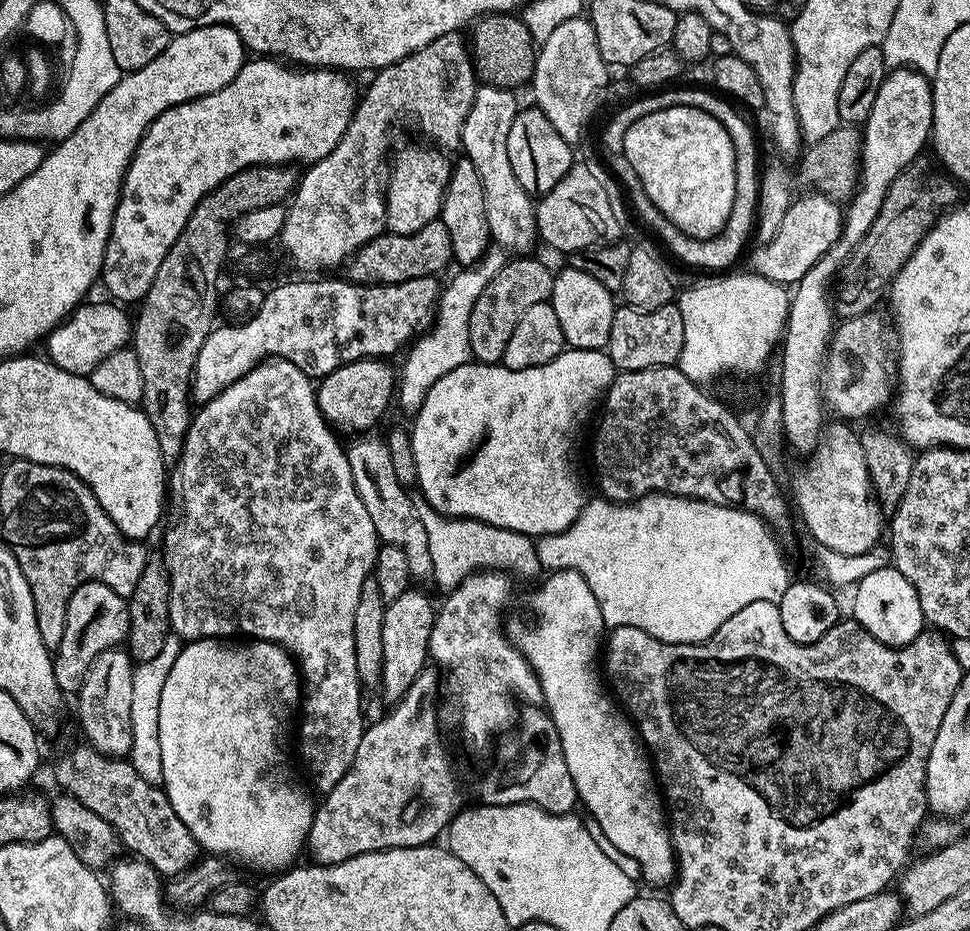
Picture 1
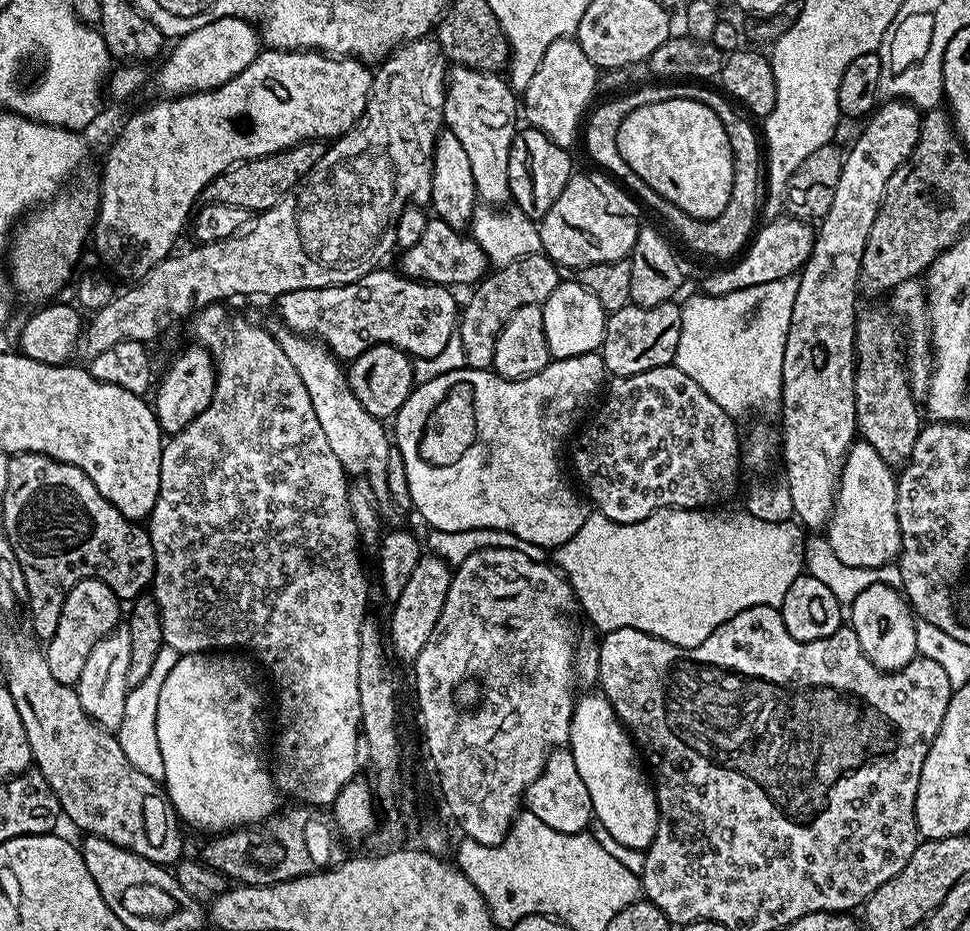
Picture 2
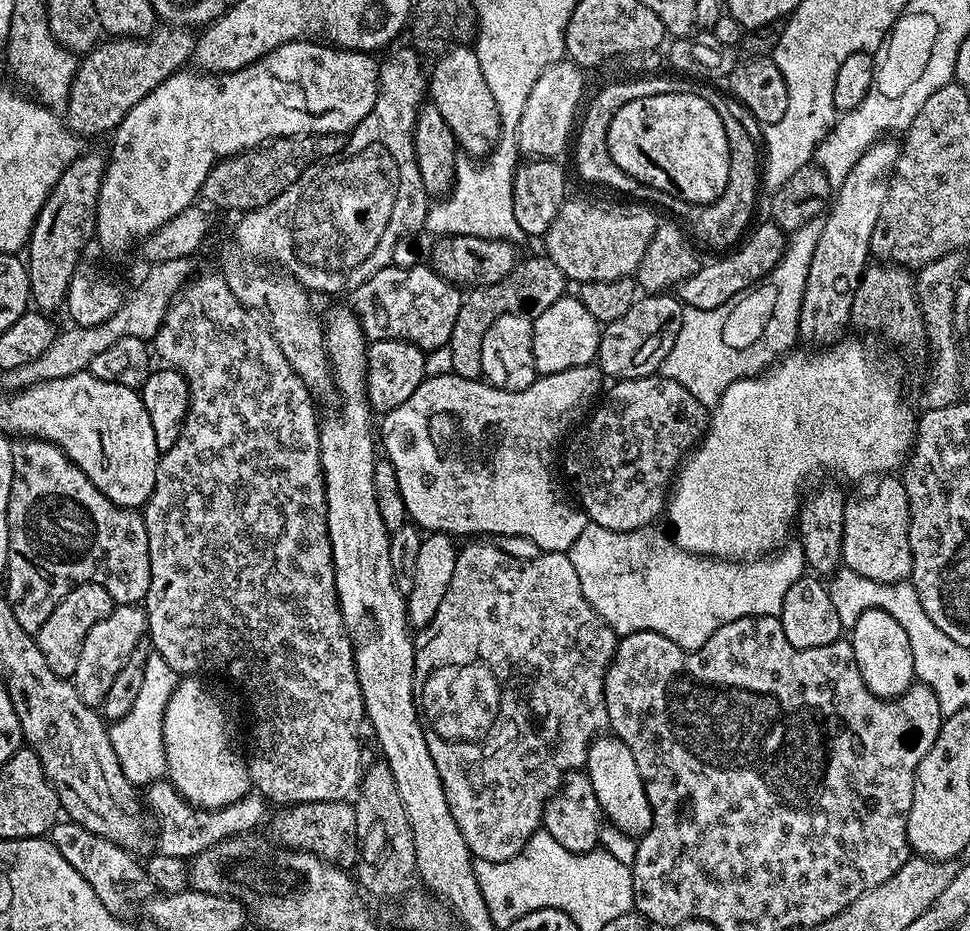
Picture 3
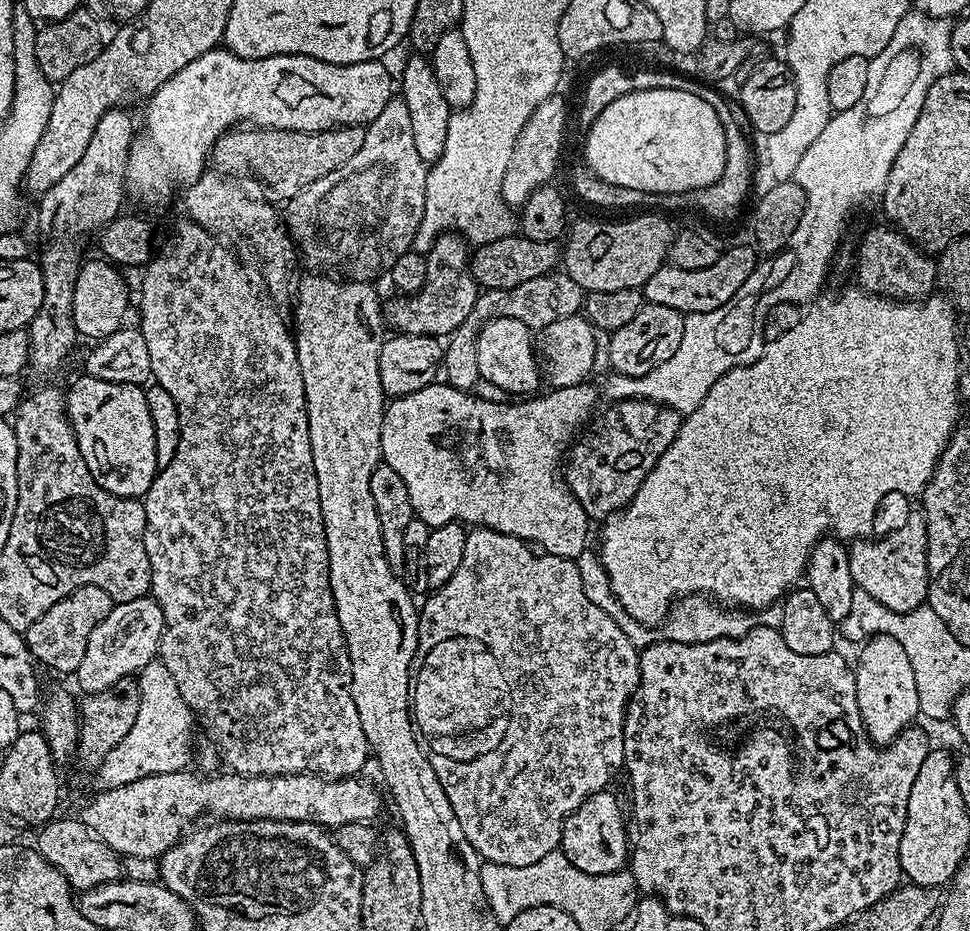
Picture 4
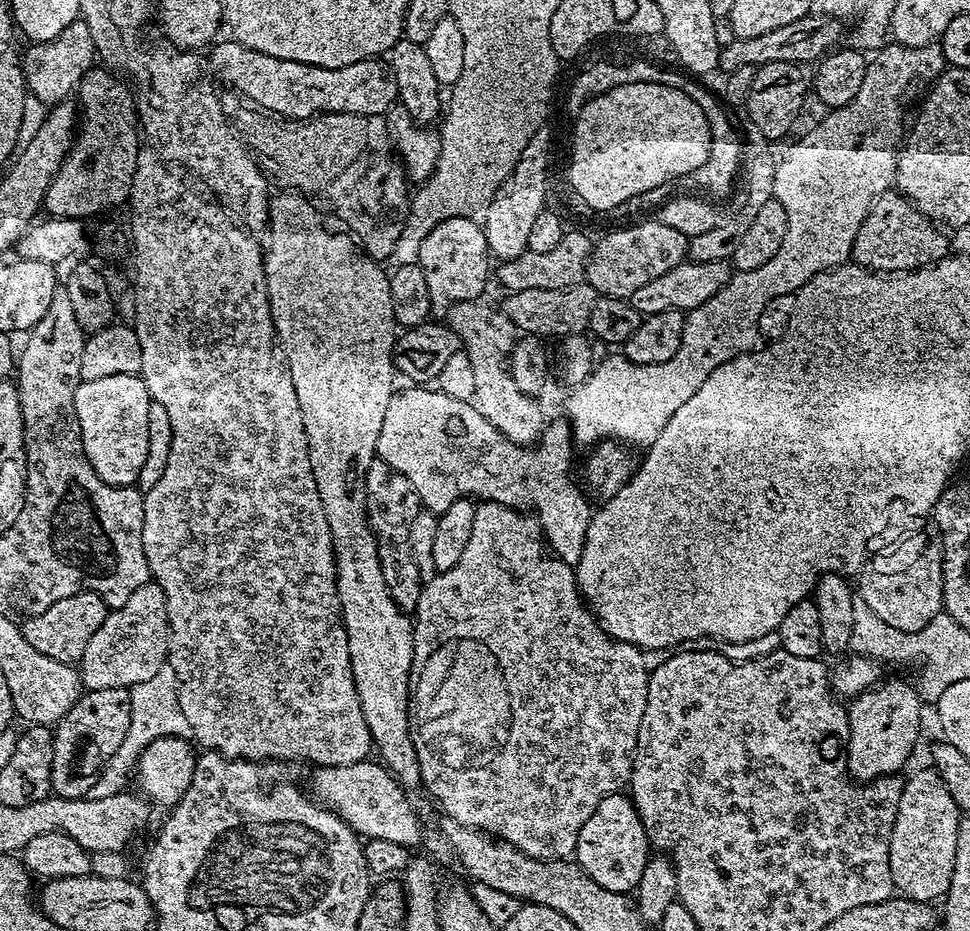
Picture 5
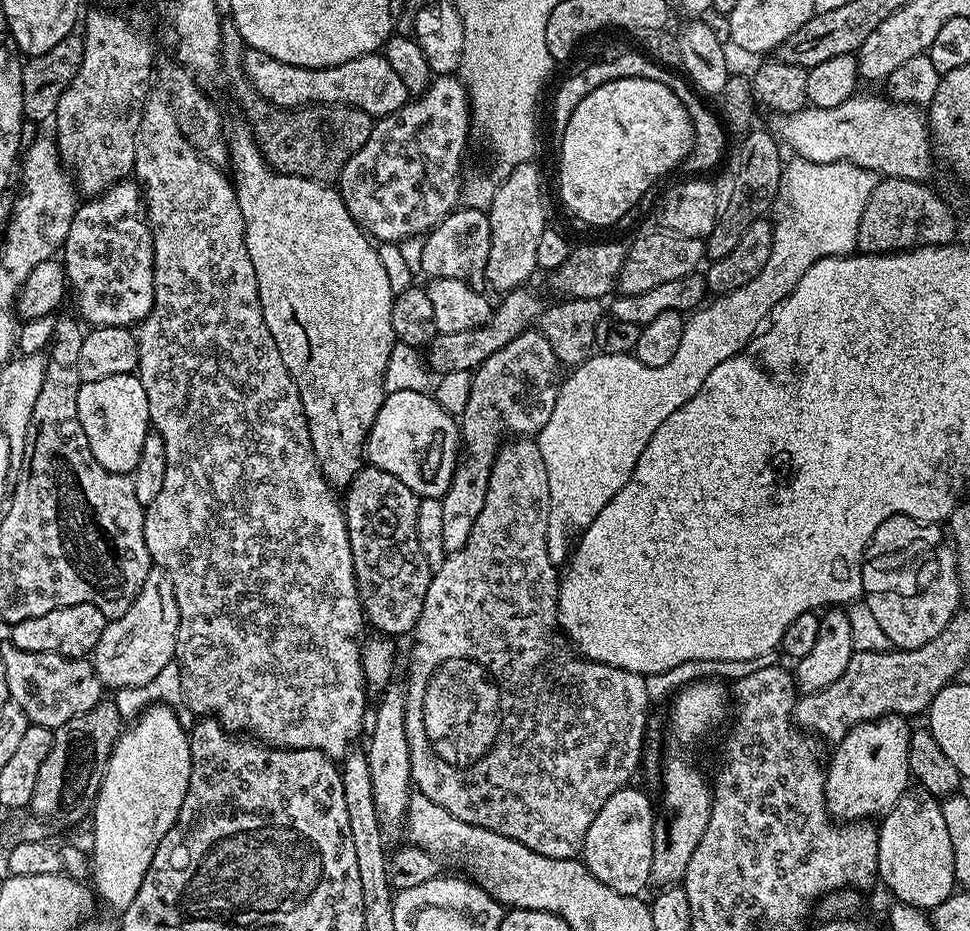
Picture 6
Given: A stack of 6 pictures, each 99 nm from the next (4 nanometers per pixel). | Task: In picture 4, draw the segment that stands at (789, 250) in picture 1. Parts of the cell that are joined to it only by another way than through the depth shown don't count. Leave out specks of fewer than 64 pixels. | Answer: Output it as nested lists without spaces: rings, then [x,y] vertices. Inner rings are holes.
[[[736,244],[733,248],[725,247],[718,262],[702,266],[702,270],[682,270],[665,262],[661,268],[654,270],[654,274],[650,274],[650,278],[646,278],[642,295],[647,303],[670,306],[670,310],[678,310],[681,314],[718,310],[718,306],[726,306],[726,302],[730,302],[730,298],[738,294],[742,282],[750,278],[757,263],[757,249],[752,246],[747,248],[744,244]]]

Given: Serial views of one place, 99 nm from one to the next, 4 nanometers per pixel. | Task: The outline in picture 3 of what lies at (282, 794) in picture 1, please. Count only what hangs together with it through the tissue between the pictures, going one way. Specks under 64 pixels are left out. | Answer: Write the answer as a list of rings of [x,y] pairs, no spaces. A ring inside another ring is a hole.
[[[184,678],[177,683],[176,689],[170,694],[170,702],[166,706],[164,715],[164,745],[166,746],[166,762],[168,763],[167,779],[180,793],[192,804],[197,804],[199,808],[221,808],[230,806],[230,802],[238,802],[238,798],[249,795],[252,788],[252,779],[248,773],[248,762],[245,753],[240,753],[240,748],[236,745],[236,740],[232,737],[232,728],[228,725],[228,712],[220,705],[220,700],[203,684],[200,678]]]

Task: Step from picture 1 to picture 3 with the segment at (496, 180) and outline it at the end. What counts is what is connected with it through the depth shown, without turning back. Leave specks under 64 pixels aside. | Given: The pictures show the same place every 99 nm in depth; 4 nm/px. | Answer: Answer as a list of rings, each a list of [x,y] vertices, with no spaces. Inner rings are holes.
[[[452,46],[433,68],[426,80],[426,92],[431,103],[442,110],[442,118],[454,130],[454,138],[469,157],[484,158],[496,147],[500,133],[500,111],[490,94],[490,86],[482,76],[482,66],[478,66],[476,49],[472,46]]]

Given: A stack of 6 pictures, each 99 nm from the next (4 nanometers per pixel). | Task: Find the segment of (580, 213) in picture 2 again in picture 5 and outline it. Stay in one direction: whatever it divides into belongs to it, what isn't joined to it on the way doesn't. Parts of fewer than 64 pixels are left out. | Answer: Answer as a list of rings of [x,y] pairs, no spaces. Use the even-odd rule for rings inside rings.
[[[644,218],[641,224],[608,232],[595,241],[592,257],[588,260],[586,282],[600,296],[613,296],[619,300],[631,298],[634,290],[662,278],[666,270],[685,263],[688,254],[689,237],[678,234],[671,226],[662,226],[658,218]]]

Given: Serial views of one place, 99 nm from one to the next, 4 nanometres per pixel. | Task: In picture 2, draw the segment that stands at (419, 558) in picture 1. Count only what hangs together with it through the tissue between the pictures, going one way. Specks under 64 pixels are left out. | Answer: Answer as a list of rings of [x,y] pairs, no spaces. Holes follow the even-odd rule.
[[[279,322],[273,324],[274,326],[271,325],[270,328],[272,337],[276,339],[278,346],[282,346],[282,354],[286,354],[286,358],[290,358],[290,366],[294,366],[294,370],[298,370],[298,378],[302,378],[302,386],[306,386],[306,394],[310,394],[314,415],[318,417],[318,423],[322,425],[326,439],[330,442],[330,450],[334,450],[334,455],[338,458],[338,462],[342,462],[345,470],[361,468],[365,478],[368,479],[366,487],[372,493],[373,501],[380,506],[383,506],[384,503],[387,505],[390,500],[387,490],[387,456],[390,447],[390,432],[389,429],[388,432],[384,429],[386,427],[385,421],[379,420],[377,416],[371,416],[362,406],[362,402],[358,402],[358,398],[354,398],[341,361],[333,356],[328,347],[311,336],[302,336],[299,332],[291,332],[285,324]]]

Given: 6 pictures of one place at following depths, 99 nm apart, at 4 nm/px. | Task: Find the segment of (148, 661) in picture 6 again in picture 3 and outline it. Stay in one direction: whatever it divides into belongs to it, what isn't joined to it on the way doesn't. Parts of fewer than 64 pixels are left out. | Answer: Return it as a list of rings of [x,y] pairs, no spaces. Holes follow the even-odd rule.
[[[116,604],[112,612],[86,634],[86,642],[82,646],[82,655],[78,658],[78,670],[70,677],[78,690],[78,698],[90,707],[99,709],[106,698],[106,690],[110,690],[110,682],[122,670],[126,658],[145,639],[148,630],[148,617],[144,615],[143,607],[134,604]]]

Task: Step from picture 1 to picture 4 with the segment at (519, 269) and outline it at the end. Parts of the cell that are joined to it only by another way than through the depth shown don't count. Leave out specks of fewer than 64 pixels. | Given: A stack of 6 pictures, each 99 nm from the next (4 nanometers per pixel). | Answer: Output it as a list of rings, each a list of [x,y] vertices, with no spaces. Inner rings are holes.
[[[553,270],[545,274],[530,278],[528,282],[518,282],[518,286],[513,288],[490,288],[481,291],[476,297],[474,308],[470,314],[466,314],[466,320],[462,326],[458,326],[447,337],[444,344],[444,359],[442,361],[442,376],[451,388],[462,388],[470,390],[474,384],[480,380],[478,370],[477,338],[480,329],[488,323],[494,316],[509,316],[518,318],[533,330],[539,330],[548,326],[552,322],[567,316],[577,315],[584,307],[584,297],[586,293],[583,288],[570,278],[563,270]]]

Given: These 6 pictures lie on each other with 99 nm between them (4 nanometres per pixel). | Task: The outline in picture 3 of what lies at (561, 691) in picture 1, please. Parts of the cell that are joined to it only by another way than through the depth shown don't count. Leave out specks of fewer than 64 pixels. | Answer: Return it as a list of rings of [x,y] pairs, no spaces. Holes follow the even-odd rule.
[[[615,734],[597,736],[588,748],[586,771],[590,786],[594,786],[603,819],[607,823],[609,820],[618,831],[628,836],[645,836],[652,825],[652,811],[646,798],[644,779],[642,774],[638,774],[638,766],[634,763],[634,754],[630,754],[625,744]]]

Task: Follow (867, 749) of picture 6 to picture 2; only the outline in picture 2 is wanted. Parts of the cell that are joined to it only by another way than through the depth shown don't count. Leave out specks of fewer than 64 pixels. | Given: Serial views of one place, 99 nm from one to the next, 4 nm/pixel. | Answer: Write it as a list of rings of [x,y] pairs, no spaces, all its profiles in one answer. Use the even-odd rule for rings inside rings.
[[[888,584],[869,586],[854,598],[850,611],[850,627],[854,634],[858,634],[858,642],[866,658],[870,658],[874,666],[878,666],[883,672],[896,672],[916,659],[918,653],[915,632],[918,620],[907,599],[895,587]]]

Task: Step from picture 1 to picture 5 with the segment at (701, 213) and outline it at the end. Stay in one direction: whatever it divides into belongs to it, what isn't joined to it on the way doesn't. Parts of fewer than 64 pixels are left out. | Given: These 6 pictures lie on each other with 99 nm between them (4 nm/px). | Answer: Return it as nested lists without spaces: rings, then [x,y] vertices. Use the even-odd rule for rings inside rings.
[[[634,82],[620,84],[606,94],[585,102],[575,113],[576,125],[572,128],[572,161],[568,164],[568,180],[576,196],[588,208],[596,212],[608,212],[620,208],[628,199],[654,190],[680,176],[698,170],[708,158],[708,145],[712,143],[710,126],[702,106],[694,98],[686,98],[682,90],[674,90],[665,84]]]

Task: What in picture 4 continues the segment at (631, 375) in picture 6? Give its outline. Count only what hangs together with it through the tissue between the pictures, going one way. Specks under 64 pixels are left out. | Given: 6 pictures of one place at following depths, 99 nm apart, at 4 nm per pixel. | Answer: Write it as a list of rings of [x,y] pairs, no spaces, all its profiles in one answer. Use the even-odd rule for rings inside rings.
[[[919,10],[909,11],[908,15],[898,22],[898,30],[894,30],[894,38],[886,46],[886,50],[875,53],[869,59],[870,75],[866,77],[866,91],[862,99],[850,110],[842,110],[833,114],[830,122],[826,122],[826,130],[818,134],[814,142],[810,142],[806,154],[798,161],[798,170],[794,170],[792,179],[806,194],[806,208],[794,234],[790,234],[790,242],[781,252],[775,253],[771,259],[764,258],[757,263],[755,270],[742,282],[738,294],[726,302],[726,306],[718,306],[718,310],[709,312],[689,312],[684,316],[682,342],[678,342],[678,350],[662,366],[654,366],[650,374],[645,376],[609,375],[608,385],[602,388],[609,401],[618,400],[652,400],[672,408],[675,412],[687,414],[695,410],[706,398],[710,386],[722,374],[738,366],[753,364],[764,352],[766,335],[764,336],[764,319],[771,314],[772,308],[779,304],[800,304],[811,302],[821,295],[824,275],[832,264],[832,255],[836,252],[836,243],[852,216],[852,211],[859,204],[867,202],[871,196],[879,197],[883,193],[890,170],[894,166],[894,158],[898,158],[898,150],[910,138],[910,130],[914,130],[914,122],[918,122],[918,114],[922,110],[922,102],[926,102],[926,94],[938,78],[953,71],[950,38],[952,24],[942,16],[926,16]]]

